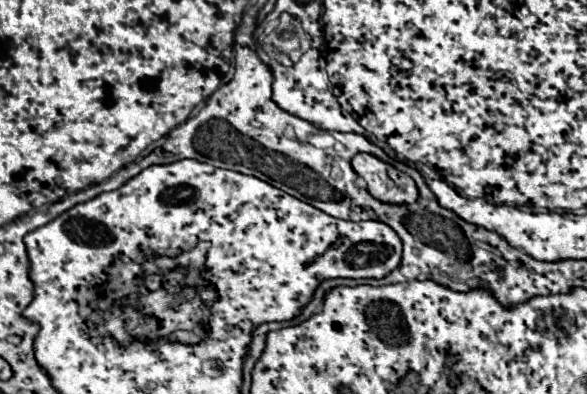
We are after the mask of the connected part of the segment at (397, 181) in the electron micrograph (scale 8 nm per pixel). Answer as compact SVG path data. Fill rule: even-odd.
M356 154L352 158L352 168L366 180L370 194L382 202L410 204L418 198L418 188L406 172L372 154Z

